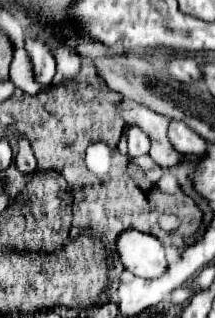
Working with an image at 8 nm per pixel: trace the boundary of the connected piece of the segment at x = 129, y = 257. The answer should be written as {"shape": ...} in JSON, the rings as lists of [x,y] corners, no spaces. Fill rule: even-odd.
{"shape":[[[126,230],[116,240],[122,266],[140,278],[160,278],[166,272],[166,248],[152,236],[138,230]]]}

